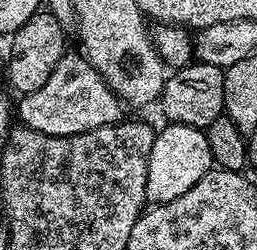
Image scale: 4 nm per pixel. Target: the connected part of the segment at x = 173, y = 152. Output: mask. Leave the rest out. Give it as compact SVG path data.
M171 122L163 126L164 129L156 132L154 146L150 150L148 159L146 194L152 204L165 204L186 194L186 190L190 190L194 182L201 180L214 167L210 154L210 142L205 129Z

